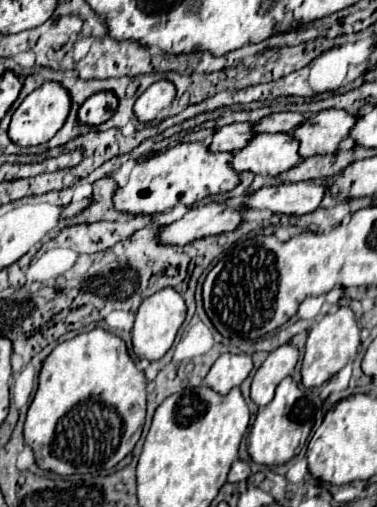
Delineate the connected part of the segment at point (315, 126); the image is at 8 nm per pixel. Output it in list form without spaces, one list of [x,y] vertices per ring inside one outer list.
[[[324,109],[306,119],[292,135],[300,141],[300,155],[328,155],[334,153],[342,139],[346,139],[356,123],[356,117],[340,109]]]

